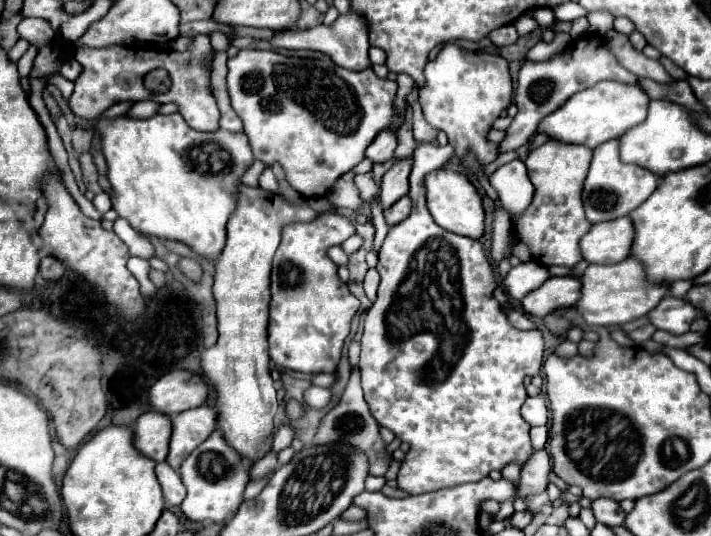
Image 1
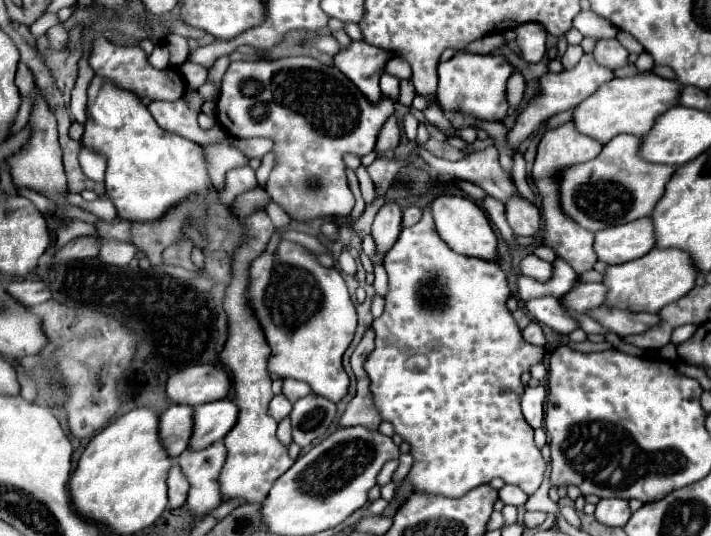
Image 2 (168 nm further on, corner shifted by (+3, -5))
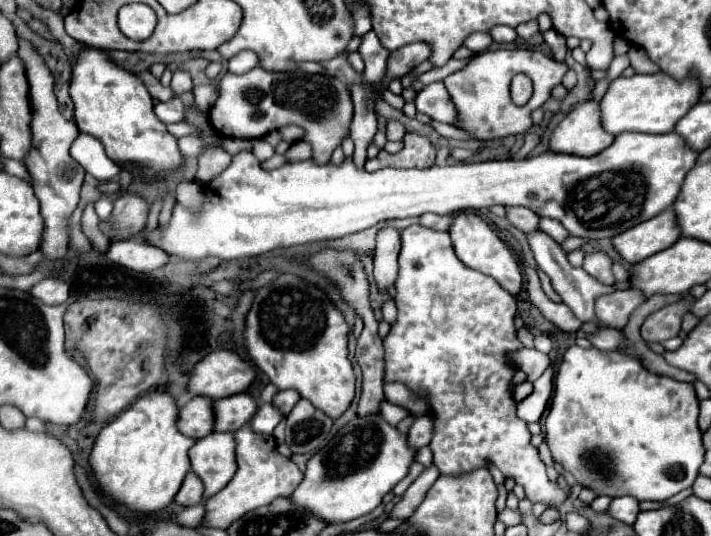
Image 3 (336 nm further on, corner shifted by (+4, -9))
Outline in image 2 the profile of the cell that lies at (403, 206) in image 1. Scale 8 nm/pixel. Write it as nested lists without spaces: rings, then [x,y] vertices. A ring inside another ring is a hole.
[[[407,207],[407,209],[403,209],[403,227],[415,225],[421,219],[421,215],[423,215],[423,211],[419,207]]]

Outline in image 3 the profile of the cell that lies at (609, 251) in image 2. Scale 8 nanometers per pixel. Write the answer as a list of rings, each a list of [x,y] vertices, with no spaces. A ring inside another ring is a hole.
[[[666,209],[664,213],[638,223],[626,233],[620,233],[618,237],[612,239],[612,245],[622,257],[622,261],[634,265],[670,247],[678,239],[680,239],[680,231],[674,225],[674,211]]]

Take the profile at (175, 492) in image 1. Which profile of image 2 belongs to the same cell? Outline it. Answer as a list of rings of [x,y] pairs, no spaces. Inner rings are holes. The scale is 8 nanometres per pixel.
[[[179,465],[171,467],[167,485],[169,485],[169,505],[171,507],[181,507],[185,503],[185,499],[187,499],[187,493],[189,493],[189,481],[183,475]]]

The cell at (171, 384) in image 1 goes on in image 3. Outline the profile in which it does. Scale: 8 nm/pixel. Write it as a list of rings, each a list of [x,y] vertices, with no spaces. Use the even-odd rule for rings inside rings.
[[[214,351],[192,369],[188,391],[210,399],[224,399],[246,391],[254,375],[254,367],[244,363],[236,353]]]

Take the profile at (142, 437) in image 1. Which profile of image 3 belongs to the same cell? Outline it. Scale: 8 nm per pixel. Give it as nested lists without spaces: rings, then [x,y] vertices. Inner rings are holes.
[[[194,397],[178,411],[178,431],[186,437],[200,439],[212,433],[212,399],[208,397]]]

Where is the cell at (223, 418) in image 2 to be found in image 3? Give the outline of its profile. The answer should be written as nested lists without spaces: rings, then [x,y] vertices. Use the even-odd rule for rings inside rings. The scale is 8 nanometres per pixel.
[[[248,393],[218,399],[214,401],[214,431],[234,433],[242,425],[250,423],[254,413],[256,413],[256,401]]]

